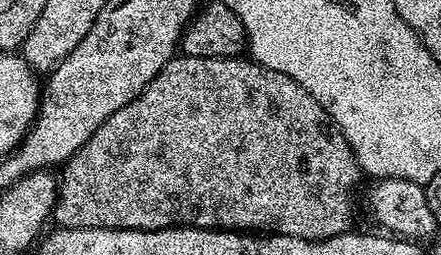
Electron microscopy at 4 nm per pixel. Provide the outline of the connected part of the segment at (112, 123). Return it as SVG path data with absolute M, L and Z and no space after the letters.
M179 54L133 101L124 105L124 109L112 113L112 117L108 117L108 121L104 121L104 125L92 133L90 140L71 159L66 160L61 168L63 171L58 185L58 200L54 202L53 222L56 221L58 227L107 227L137 231L159 231L175 225L193 225L233 229L239 233L273 233L301 239L327 239L343 235L355 226L354 199L350 196L349 187L360 176L360 168L346 138L329 122L322 123L322 119L323 110L316 97L292 81L292 77L276 73L276 69L268 69L249 57L217 59Z

